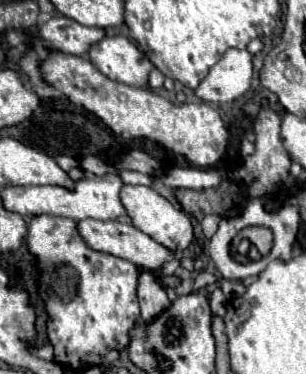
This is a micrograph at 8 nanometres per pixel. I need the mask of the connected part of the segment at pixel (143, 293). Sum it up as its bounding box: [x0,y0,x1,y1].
[138,273,170,325]

